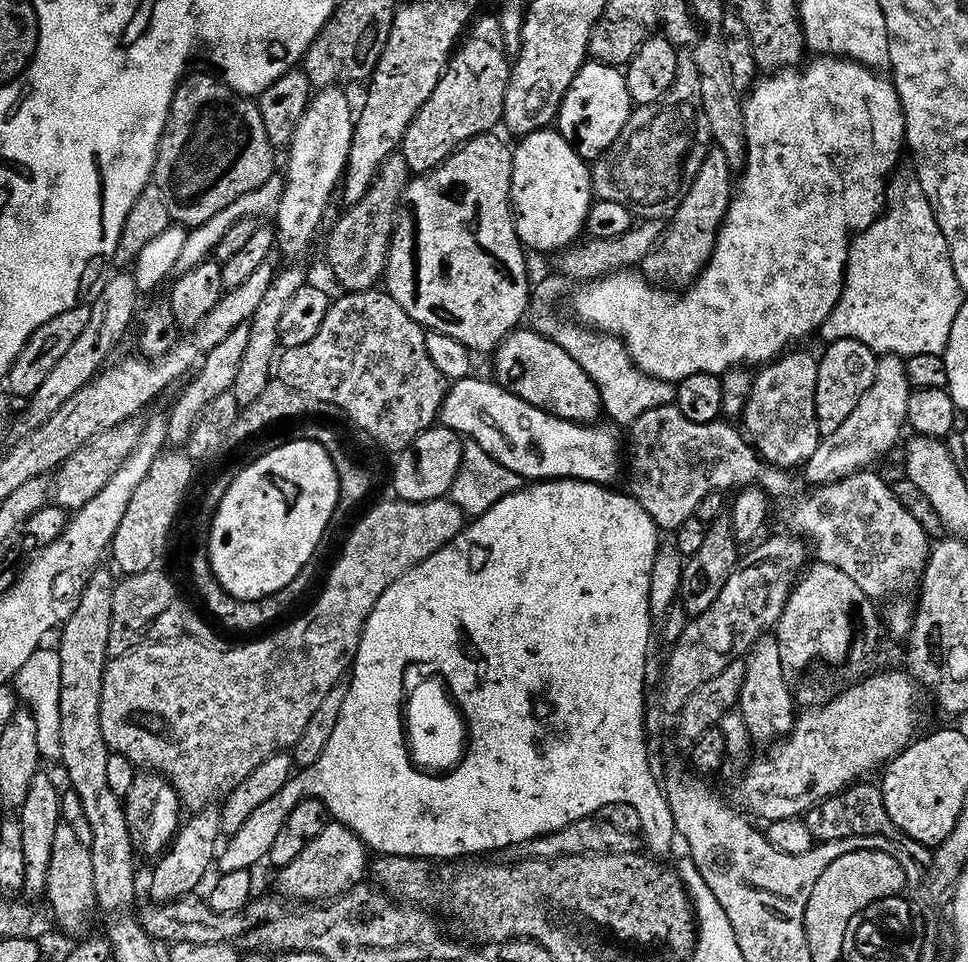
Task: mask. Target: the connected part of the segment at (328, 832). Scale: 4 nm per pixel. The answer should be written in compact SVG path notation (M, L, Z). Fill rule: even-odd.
M329 822L322 834L318 834L318 838L314 838L314 842L310 842L302 854L298 854L296 861L279 873L280 888L290 899L300 900L296 902L337 900L365 883L364 872L366 876L370 868L368 856L370 857L369 849L345 824Z

